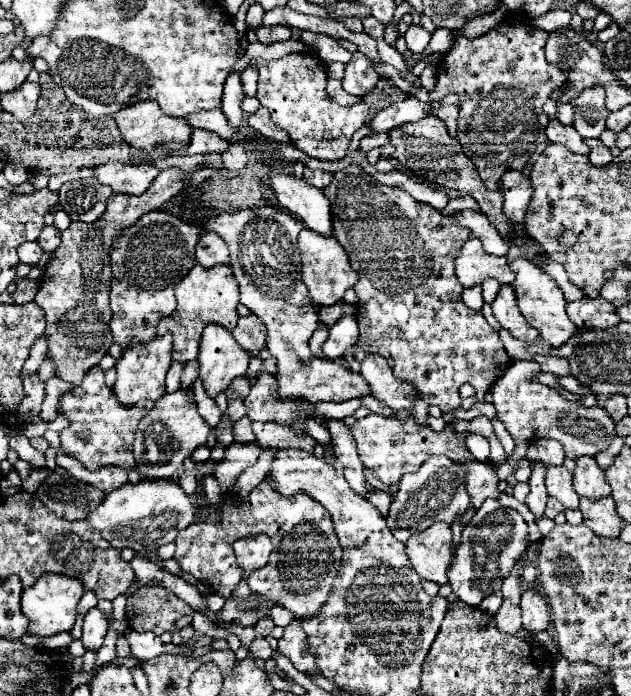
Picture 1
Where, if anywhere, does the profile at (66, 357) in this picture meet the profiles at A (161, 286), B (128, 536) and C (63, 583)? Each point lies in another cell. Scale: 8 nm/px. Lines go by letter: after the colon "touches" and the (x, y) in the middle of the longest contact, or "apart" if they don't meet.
A: touches (111, 270)
B: apart
C: apart

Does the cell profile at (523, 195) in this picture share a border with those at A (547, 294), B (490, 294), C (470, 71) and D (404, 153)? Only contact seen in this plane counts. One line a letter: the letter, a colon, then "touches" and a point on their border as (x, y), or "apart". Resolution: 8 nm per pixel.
A: apart
B: apart
C: touches (503, 174)
D: touches (502, 209)

